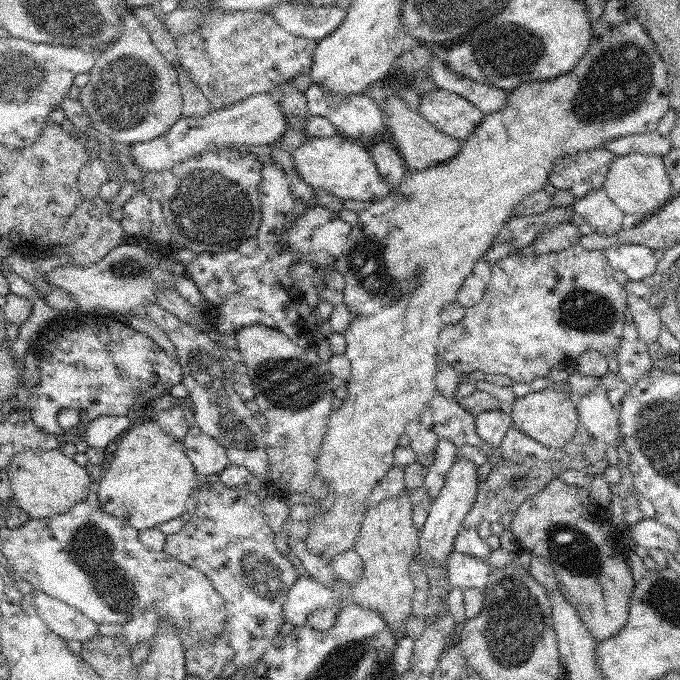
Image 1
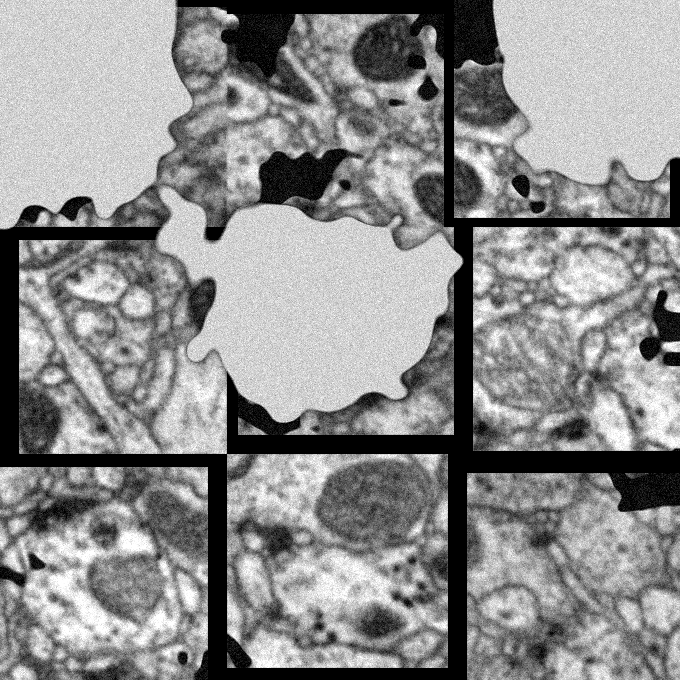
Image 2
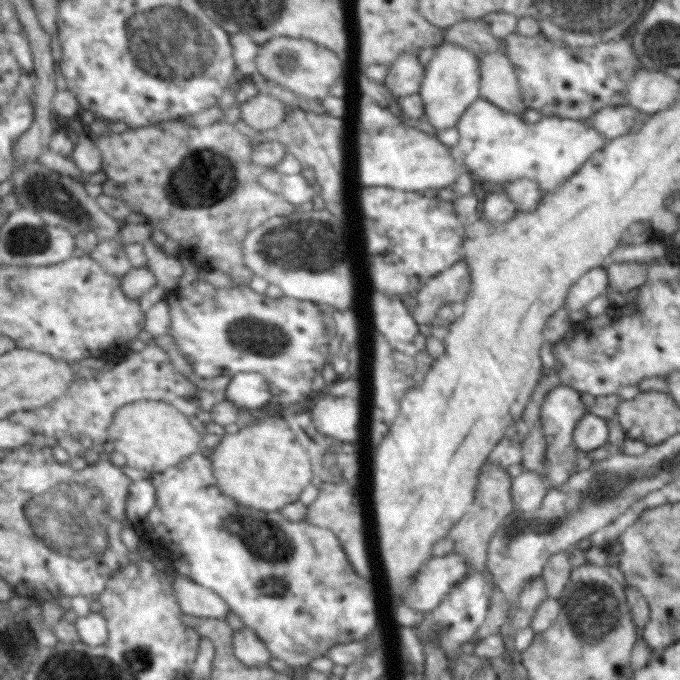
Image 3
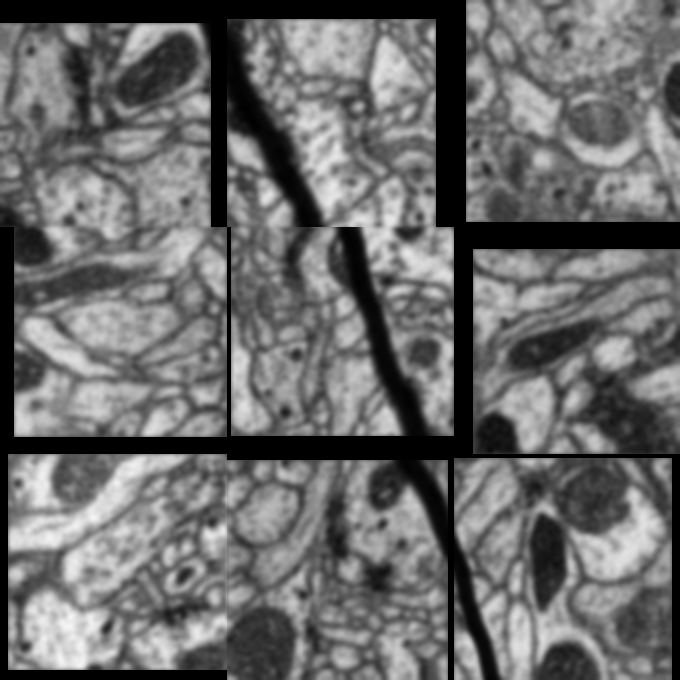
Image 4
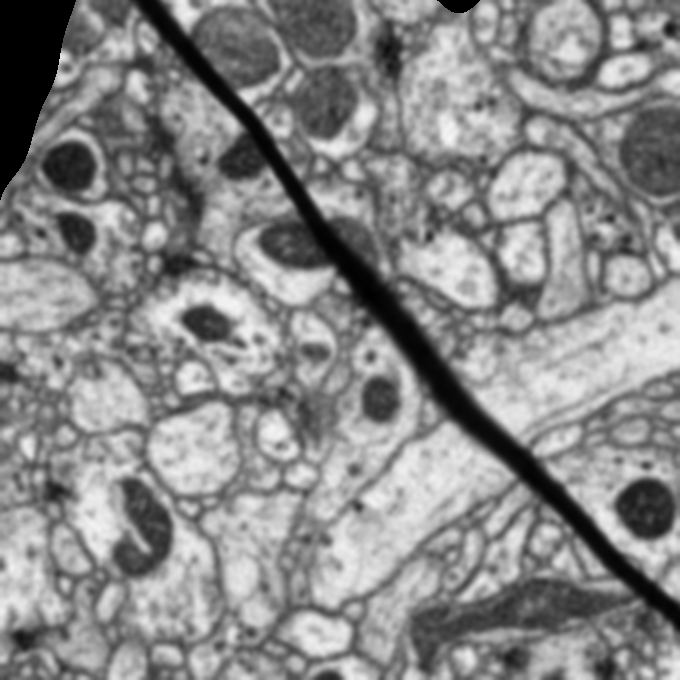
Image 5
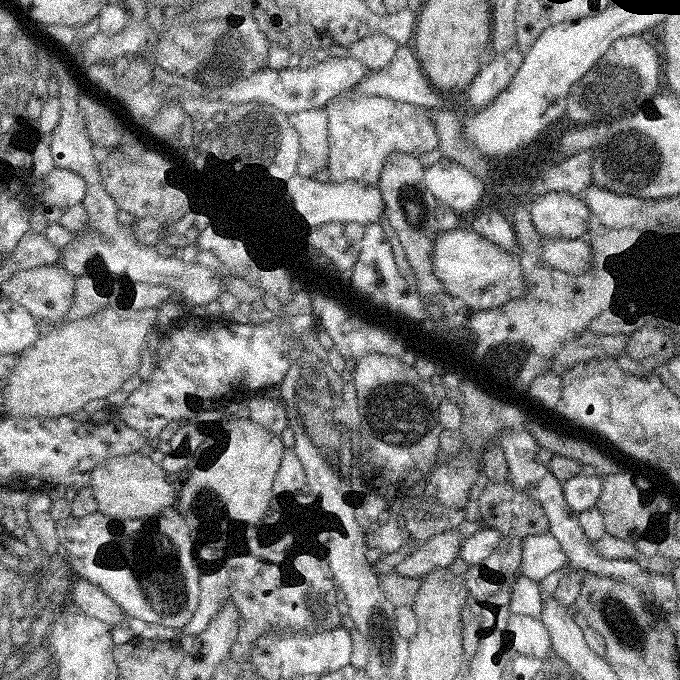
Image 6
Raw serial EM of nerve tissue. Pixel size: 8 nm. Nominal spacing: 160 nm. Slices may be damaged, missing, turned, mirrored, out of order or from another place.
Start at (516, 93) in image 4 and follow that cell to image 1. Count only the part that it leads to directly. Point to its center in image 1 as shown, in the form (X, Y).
(257, 121)

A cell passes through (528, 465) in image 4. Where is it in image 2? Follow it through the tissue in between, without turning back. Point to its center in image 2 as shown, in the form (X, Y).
(424, 643)

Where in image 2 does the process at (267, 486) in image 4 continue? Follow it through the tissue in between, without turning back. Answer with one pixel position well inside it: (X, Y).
(204, 47)

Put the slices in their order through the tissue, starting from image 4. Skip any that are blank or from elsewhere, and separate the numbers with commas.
4, 6, 1, 5, 3, 2

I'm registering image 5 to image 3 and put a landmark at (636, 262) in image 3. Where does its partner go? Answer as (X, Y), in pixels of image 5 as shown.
(619, 429)

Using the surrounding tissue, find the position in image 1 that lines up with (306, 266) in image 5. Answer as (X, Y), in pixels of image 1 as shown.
(157, 285)

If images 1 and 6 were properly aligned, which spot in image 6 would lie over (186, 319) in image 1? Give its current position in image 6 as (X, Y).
(302, 325)

